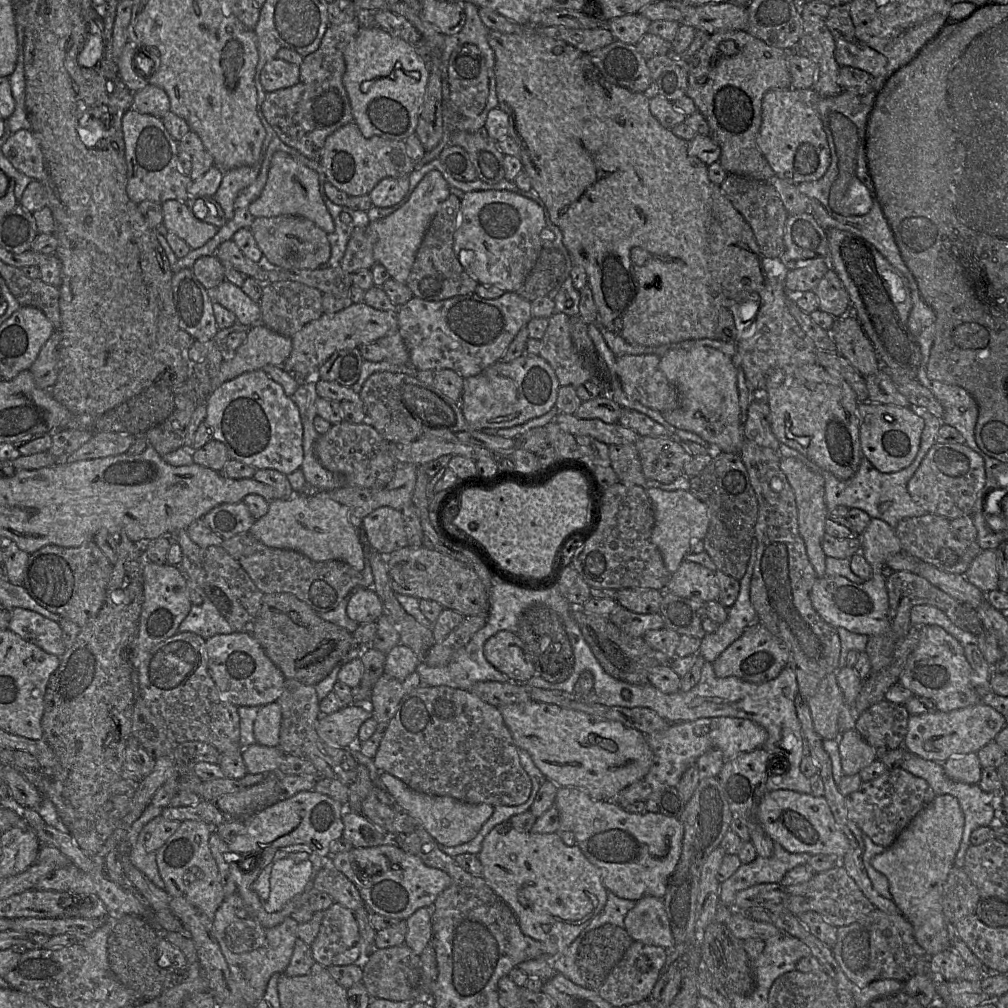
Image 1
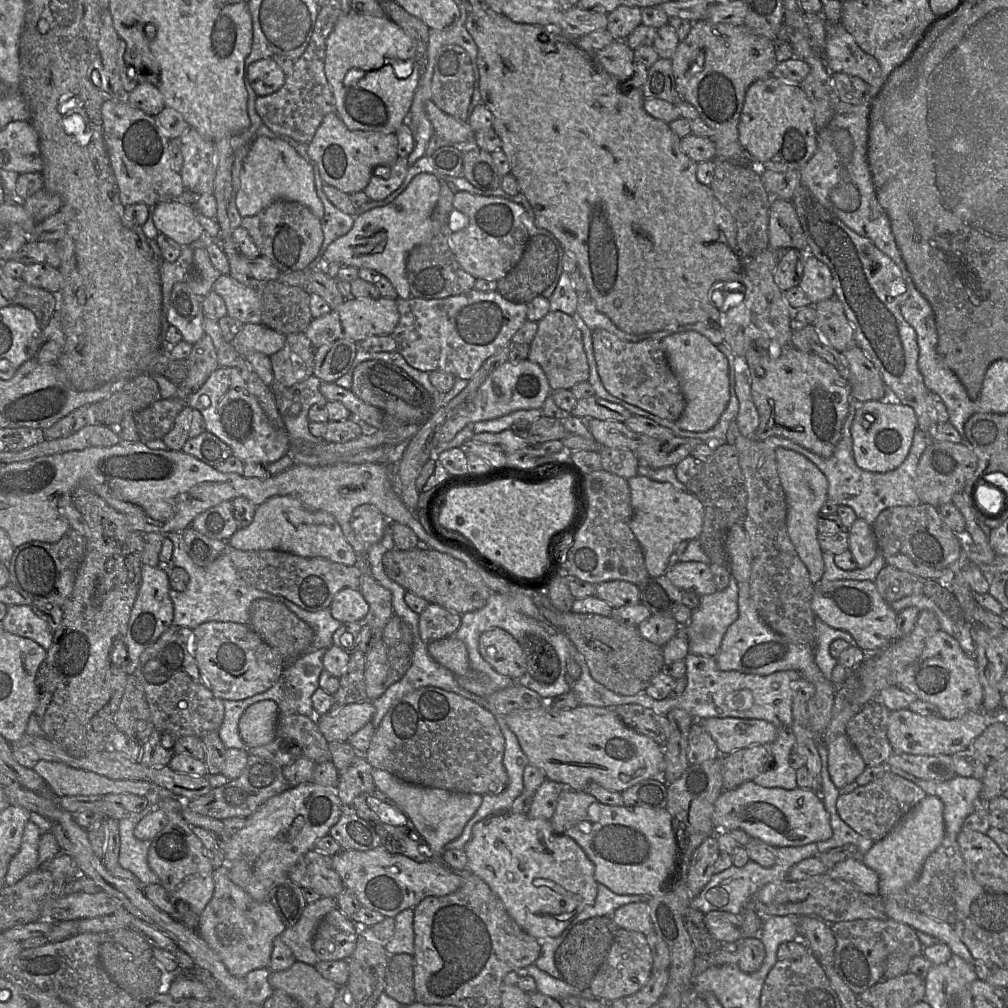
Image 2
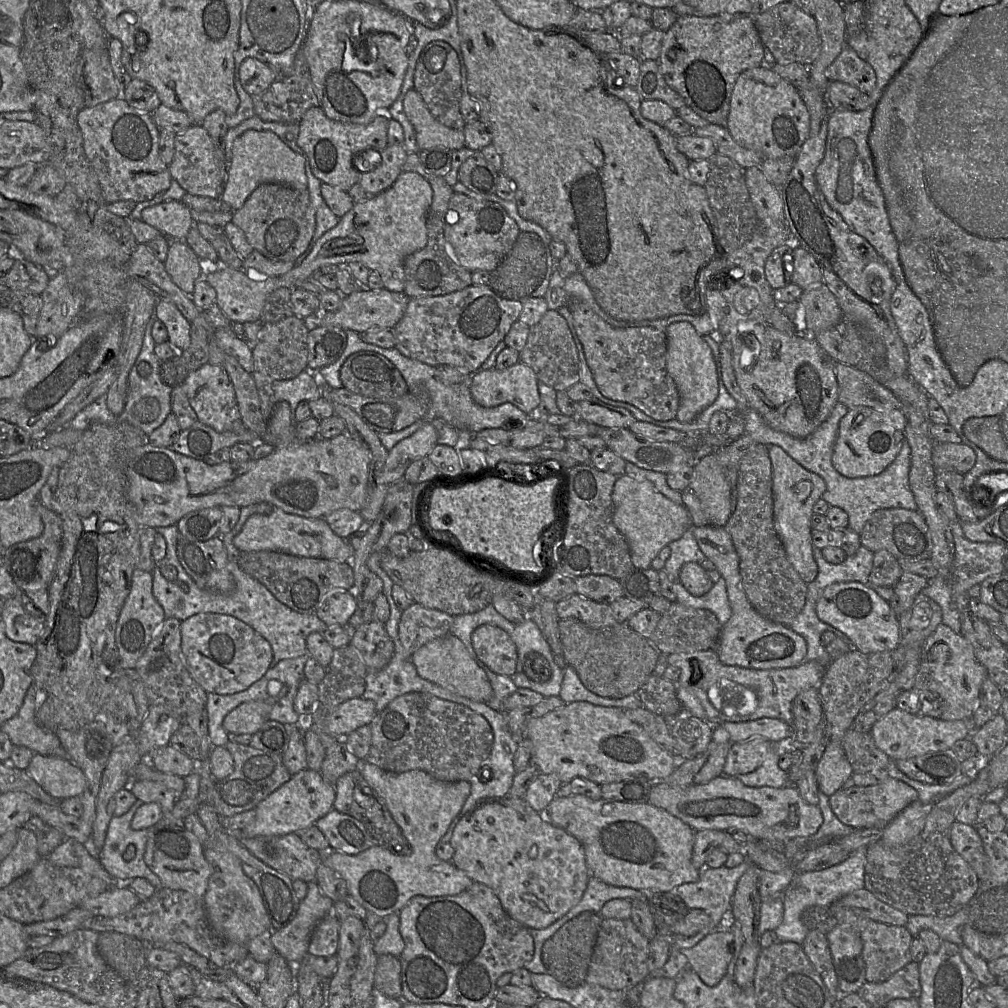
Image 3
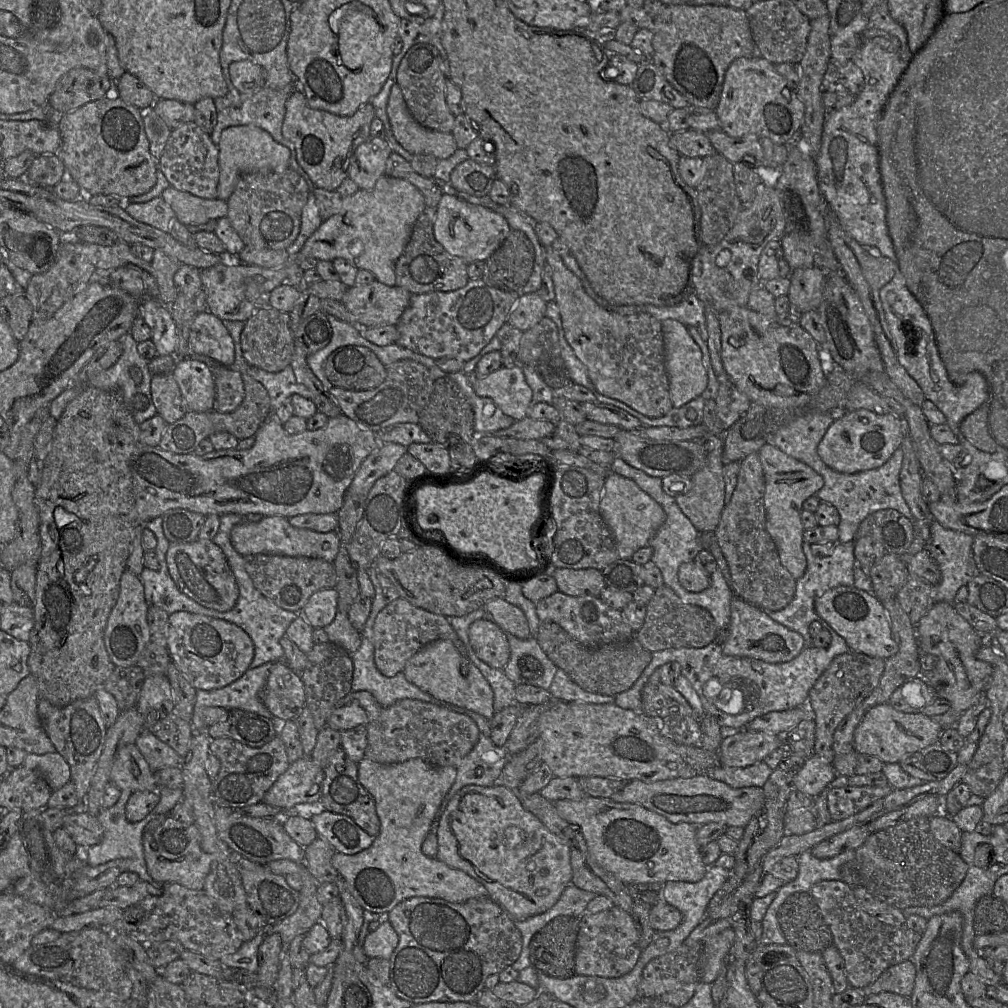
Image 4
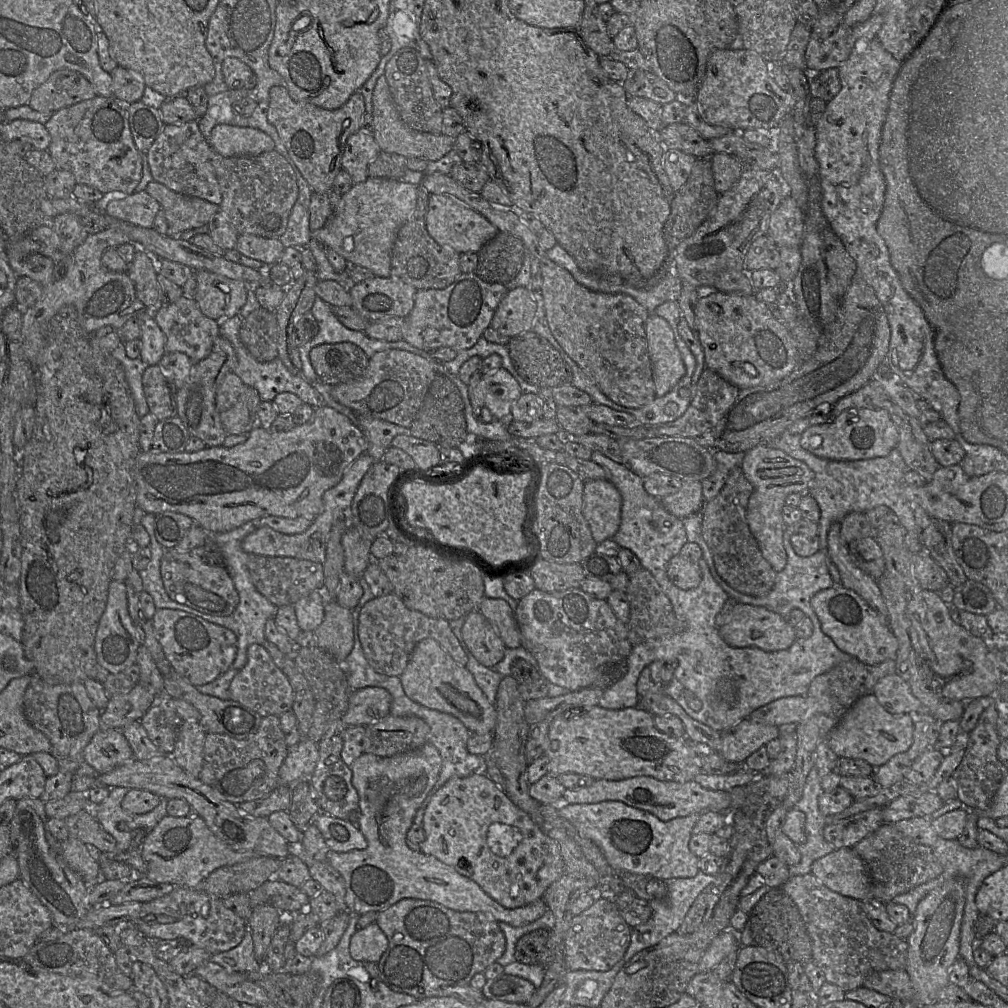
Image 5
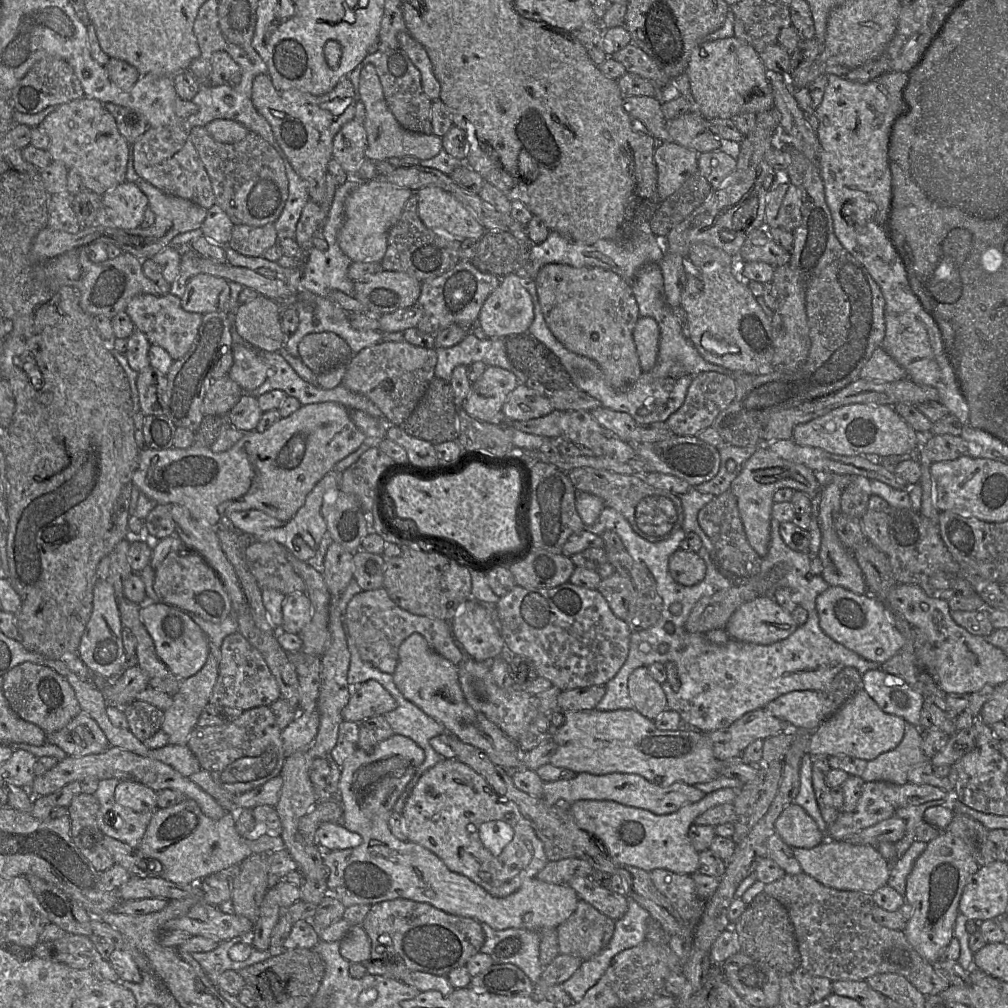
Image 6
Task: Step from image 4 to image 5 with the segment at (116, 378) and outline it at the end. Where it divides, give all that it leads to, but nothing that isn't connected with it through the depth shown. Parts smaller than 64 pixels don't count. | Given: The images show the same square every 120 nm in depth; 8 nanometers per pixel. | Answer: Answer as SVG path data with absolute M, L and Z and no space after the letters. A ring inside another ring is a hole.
M122 342L117 348L110 352L110 354L120 362L124 369L126 381L129 385L139 417L150 413L142 383L142 376L148 365L140 358L129 358Z

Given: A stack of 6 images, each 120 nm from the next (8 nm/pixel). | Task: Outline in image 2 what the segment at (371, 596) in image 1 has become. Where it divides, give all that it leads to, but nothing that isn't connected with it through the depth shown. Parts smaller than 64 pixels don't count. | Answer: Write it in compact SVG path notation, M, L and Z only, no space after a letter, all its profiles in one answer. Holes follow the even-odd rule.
M345 588L336 593L329 610L333 618L343 624L361 622L369 606L359 589Z

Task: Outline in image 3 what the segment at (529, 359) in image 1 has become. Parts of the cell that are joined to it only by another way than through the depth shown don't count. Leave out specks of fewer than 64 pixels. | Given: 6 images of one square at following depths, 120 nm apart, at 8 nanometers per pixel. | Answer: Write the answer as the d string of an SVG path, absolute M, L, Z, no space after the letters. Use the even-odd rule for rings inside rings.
M519 361L504 370L479 369L471 375L469 388L474 402L480 406L495 407L503 403L511 403L528 415L535 415L540 402L538 382L533 369ZM424 423L413 435L399 441L391 450L385 465L375 479L378 485L391 485L402 480L408 466L427 457L437 445L438 431L431 423Z

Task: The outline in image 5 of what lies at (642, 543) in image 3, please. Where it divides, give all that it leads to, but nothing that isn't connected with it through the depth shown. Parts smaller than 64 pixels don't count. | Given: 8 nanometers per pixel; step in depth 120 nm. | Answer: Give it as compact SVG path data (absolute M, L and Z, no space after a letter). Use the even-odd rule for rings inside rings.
M610 480L585 482L582 514L597 543L612 539L617 533L621 523L621 507L621 494Z

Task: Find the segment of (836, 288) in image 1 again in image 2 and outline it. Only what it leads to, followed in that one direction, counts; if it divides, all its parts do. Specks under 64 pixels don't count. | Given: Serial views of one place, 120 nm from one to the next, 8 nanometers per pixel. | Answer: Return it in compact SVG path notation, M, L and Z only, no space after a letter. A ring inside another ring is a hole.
M807 254L804 258L803 274L798 287L812 305L834 296L832 275L828 266L812 254Z

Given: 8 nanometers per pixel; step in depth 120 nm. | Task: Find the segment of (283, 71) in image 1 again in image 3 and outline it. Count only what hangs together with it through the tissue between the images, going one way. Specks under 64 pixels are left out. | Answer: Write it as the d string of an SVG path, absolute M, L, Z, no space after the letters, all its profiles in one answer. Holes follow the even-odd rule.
M256 58L244 59L238 73L243 89L252 97L263 93L276 81L269 65Z

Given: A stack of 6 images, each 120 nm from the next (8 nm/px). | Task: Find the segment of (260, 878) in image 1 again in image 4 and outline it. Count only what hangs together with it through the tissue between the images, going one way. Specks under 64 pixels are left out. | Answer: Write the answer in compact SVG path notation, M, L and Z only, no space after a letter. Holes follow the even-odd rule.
M303 756L278 777L263 802L288 812L299 804L318 806L322 796L324 770L311 756Z

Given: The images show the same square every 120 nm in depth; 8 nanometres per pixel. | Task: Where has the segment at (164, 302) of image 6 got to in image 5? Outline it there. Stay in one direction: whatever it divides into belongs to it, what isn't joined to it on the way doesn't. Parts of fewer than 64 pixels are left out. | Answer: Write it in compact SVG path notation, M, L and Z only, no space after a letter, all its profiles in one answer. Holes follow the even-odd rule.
M181 296L172 303L163 303L152 316L163 331L166 352L179 352L187 355L193 362L206 358L213 348L214 341L220 336L220 324L205 316L193 298Z

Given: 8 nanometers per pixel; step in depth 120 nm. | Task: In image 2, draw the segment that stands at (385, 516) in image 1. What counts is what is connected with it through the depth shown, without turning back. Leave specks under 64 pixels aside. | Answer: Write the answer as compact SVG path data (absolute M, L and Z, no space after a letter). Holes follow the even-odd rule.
M371 505L355 508L350 523L355 534L367 545L379 542L390 525L385 516Z

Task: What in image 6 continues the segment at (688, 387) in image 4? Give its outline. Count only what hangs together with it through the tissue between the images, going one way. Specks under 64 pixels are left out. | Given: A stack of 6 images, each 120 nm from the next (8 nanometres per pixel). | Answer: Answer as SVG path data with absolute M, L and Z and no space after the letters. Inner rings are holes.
M640 317L633 330L633 340L643 372L649 372L658 356L660 331L651 317Z

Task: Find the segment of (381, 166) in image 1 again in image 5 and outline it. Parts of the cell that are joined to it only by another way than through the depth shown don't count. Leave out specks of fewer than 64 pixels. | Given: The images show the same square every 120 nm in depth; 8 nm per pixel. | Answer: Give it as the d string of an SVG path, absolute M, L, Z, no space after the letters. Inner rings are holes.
M284 84L270 89L268 121L275 126L290 158L315 193L328 193L342 169L342 156L350 135L363 127L365 100L360 91L351 95L338 109L329 110L295 100Z

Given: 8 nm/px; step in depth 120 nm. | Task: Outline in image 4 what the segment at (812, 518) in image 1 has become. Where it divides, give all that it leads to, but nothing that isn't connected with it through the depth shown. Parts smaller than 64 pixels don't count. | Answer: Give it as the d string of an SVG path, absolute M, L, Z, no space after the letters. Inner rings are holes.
M764 444L757 453L765 479L766 529L776 544L782 565L797 580L803 576L807 567L807 559L802 547L805 530L800 516L803 510L802 504L823 487L824 480L812 468L773 445Z

